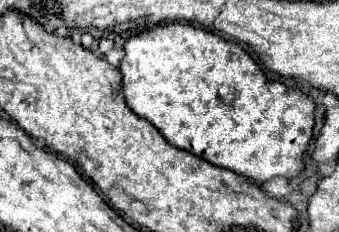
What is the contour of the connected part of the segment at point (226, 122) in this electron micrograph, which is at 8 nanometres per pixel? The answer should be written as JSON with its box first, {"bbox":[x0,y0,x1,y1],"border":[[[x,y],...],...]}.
{"bbox":[120,24,314,182],"border":[[[166,24],[128,38],[124,52],[120,72],[128,106],[140,118],[154,124],[172,146],[254,182],[266,182],[276,176],[296,178],[304,170],[304,152],[308,150],[314,128],[314,100],[298,88],[270,80],[238,44],[202,28]]]}

